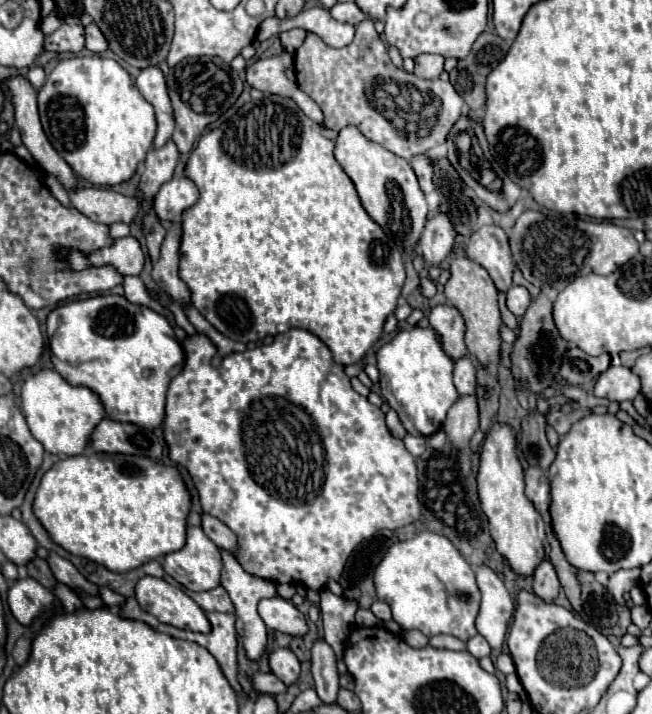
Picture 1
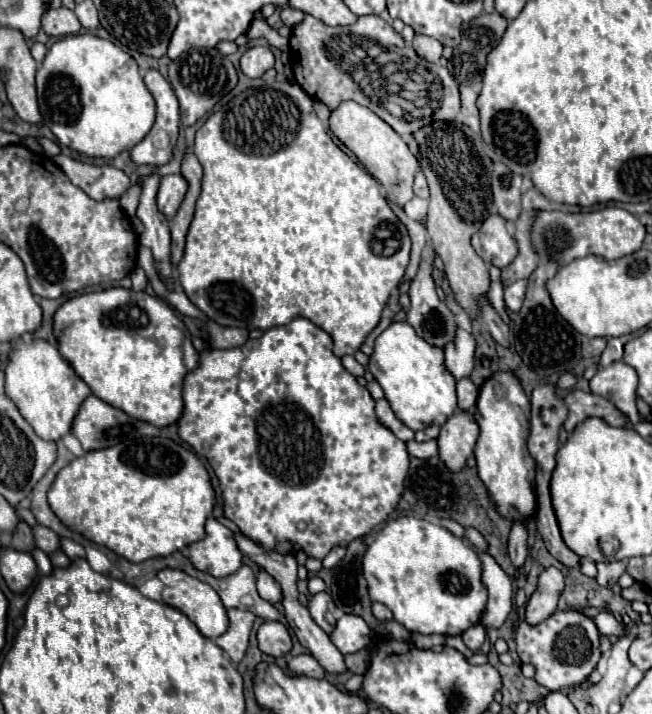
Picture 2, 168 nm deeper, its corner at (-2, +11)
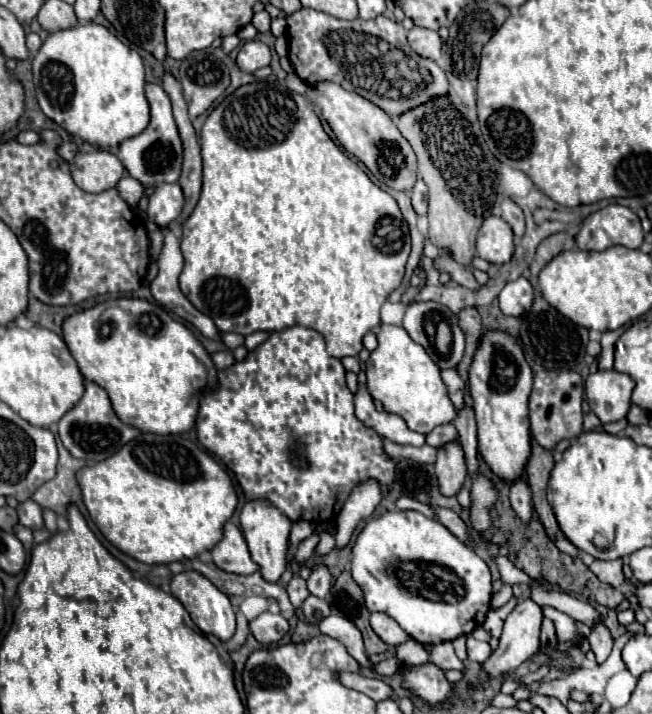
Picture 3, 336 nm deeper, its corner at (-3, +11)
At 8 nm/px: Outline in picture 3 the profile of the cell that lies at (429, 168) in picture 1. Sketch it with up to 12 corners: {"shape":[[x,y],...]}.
{"shape":[[419,178],[411,190],[417,214],[427,212],[427,184]]}

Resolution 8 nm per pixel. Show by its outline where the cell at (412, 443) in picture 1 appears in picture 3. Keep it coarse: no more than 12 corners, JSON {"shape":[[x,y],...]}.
{"shape":[[452,423],[433,428],[427,444],[439,448],[457,438]]}

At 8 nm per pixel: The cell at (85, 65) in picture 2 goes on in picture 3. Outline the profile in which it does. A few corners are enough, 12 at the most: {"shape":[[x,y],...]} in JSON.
{"shape":[[105,26],[49,34],[43,114],[115,150],[149,124],[141,56]]}

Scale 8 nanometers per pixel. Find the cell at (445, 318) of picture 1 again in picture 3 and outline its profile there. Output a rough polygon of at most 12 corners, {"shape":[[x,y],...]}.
{"shape":[[457,368],[441,370],[455,408],[463,406],[465,382]]}

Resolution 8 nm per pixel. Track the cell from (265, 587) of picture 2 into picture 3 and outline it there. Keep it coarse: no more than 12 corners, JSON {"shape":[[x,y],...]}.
{"shape":[[267,500],[247,502],[241,526],[267,582],[287,568],[291,530]]}

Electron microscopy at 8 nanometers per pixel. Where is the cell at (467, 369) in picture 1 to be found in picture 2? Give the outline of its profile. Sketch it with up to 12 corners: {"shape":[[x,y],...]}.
{"shape":[[470,378],[458,380],[458,410],[476,406],[478,388]]}

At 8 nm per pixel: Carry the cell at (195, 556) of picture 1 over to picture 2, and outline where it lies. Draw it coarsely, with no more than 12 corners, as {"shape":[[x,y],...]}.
{"shape":[[214,518],[188,546],[198,570],[216,578],[242,566],[234,534]]}

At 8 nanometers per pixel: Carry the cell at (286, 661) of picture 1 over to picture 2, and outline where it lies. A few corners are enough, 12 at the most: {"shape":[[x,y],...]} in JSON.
{"shape":[[266,620],[258,628],[258,648],[274,658],[292,648],[282,622]]}

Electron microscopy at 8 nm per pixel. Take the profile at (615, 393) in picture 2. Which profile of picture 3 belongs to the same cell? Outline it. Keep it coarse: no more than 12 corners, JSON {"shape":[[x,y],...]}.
{"shape":[[617,370],[585,380],[591,410],[603,424],[627,416],[635,380]]}

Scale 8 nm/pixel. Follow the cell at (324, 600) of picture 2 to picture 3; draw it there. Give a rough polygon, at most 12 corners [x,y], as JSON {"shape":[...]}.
{"shape":[[317,566],[307,580],[313,596],[327,598],[331,574],[325,566]]}

